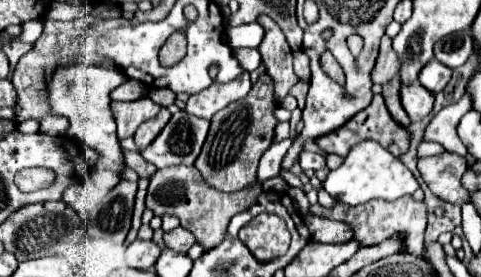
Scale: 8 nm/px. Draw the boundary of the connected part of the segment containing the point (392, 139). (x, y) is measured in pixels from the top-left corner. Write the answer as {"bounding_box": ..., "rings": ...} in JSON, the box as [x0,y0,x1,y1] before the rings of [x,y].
{"bounding_box":[314,94,410,156],"rings":[[[380,94],[374,96],[372,104],[370,104],[366,110],[354,114],[354,118],[350,118],[344,126],[340,126],[340,130],[334,130],[332,134],[324,134],[324,136],[316,138],[314,142],[316,142],[318,148],[324,150],[326,154],[346,156],[346,154],[350,152],[350,148],[352,148],[354,144],[362,142],[362,140],[376,140],[376,142],[380,142],[388,152],[392,152],[394,156],[400,156],[402,152],[408,150],[410,134],[406,132],[406,128],[402,128],[400,124],[396,124],[396,122],[392,120],[392,116],[388,114],[388,110],[386,110],[386,106],[384,106],[384,98],[382,98]]]}

